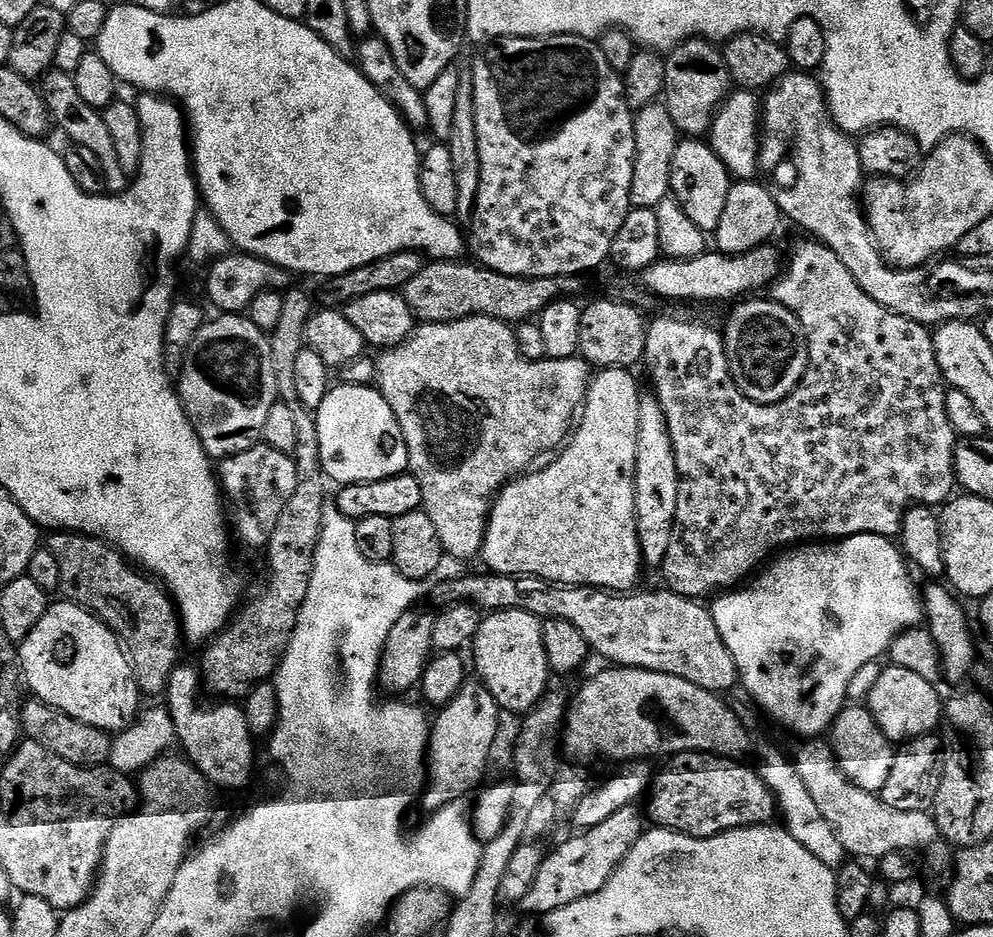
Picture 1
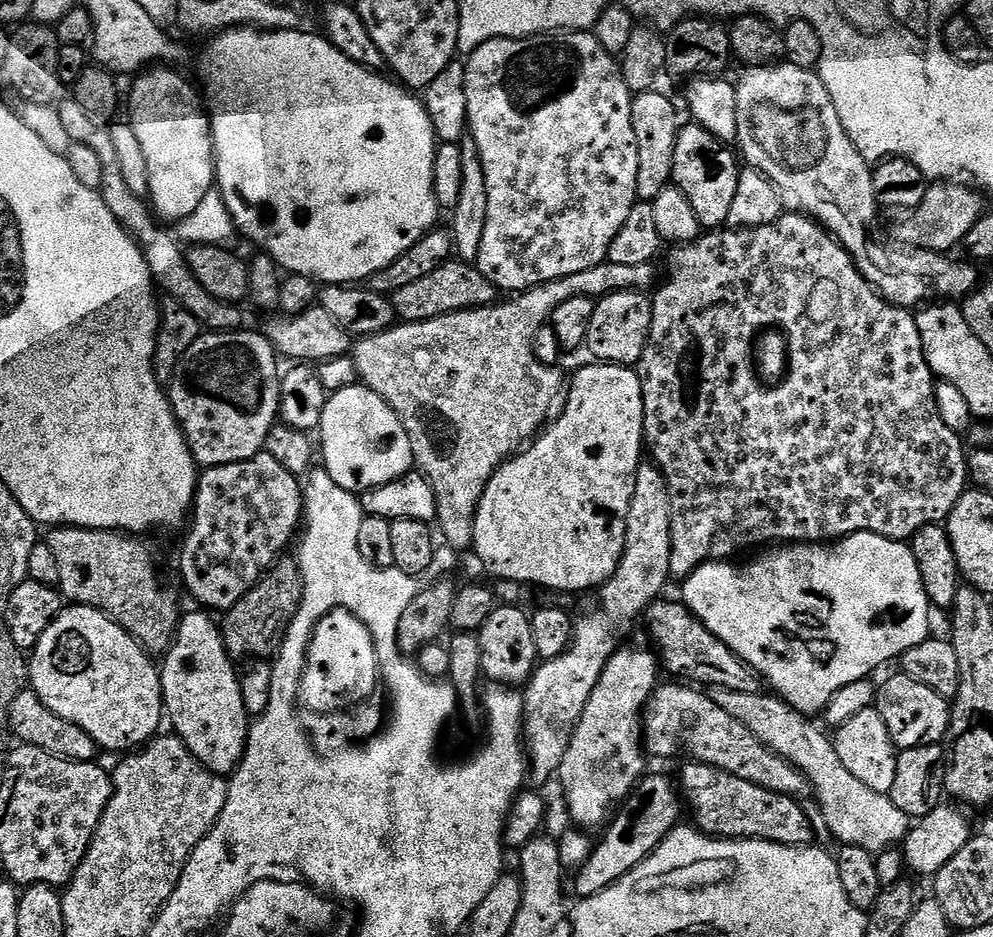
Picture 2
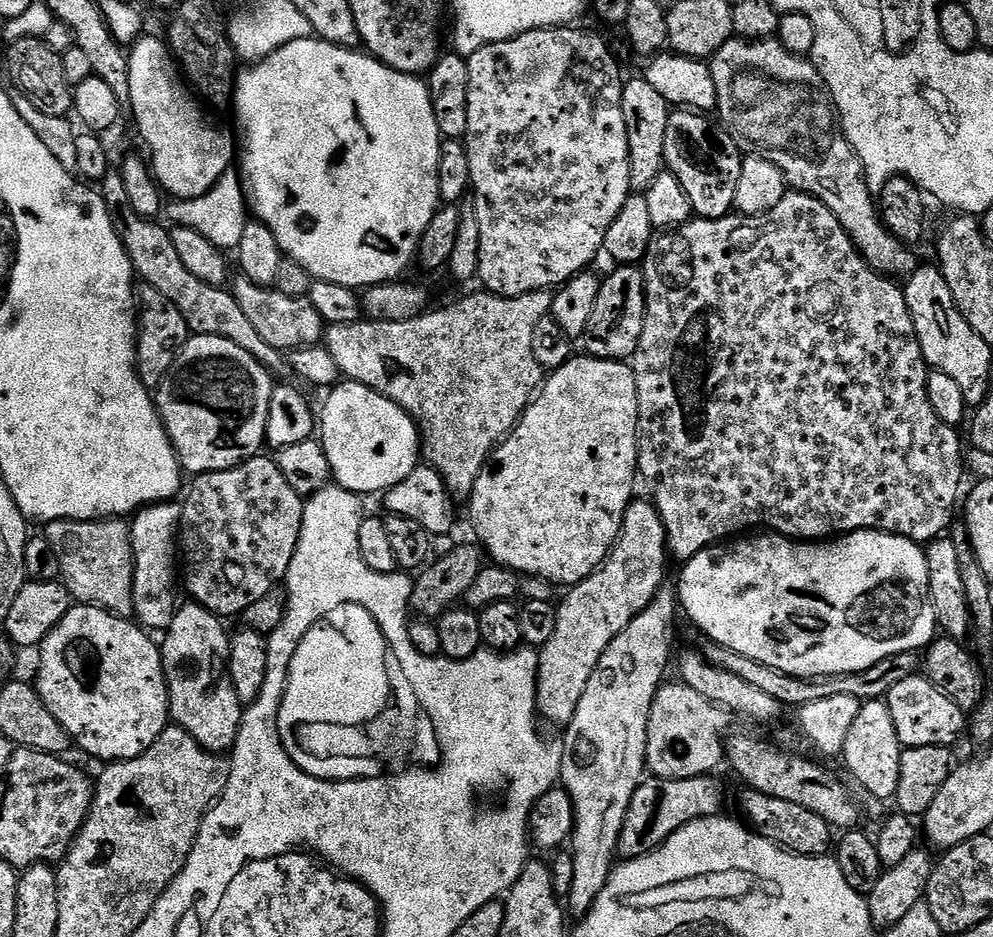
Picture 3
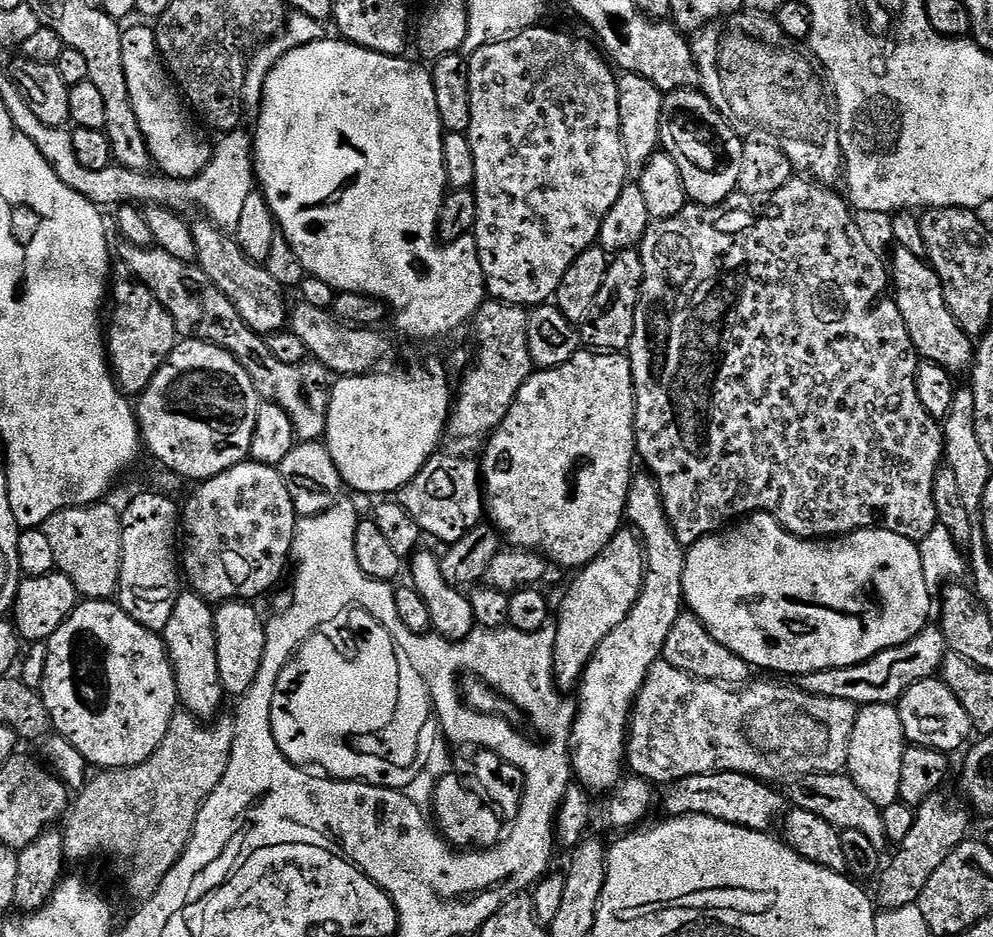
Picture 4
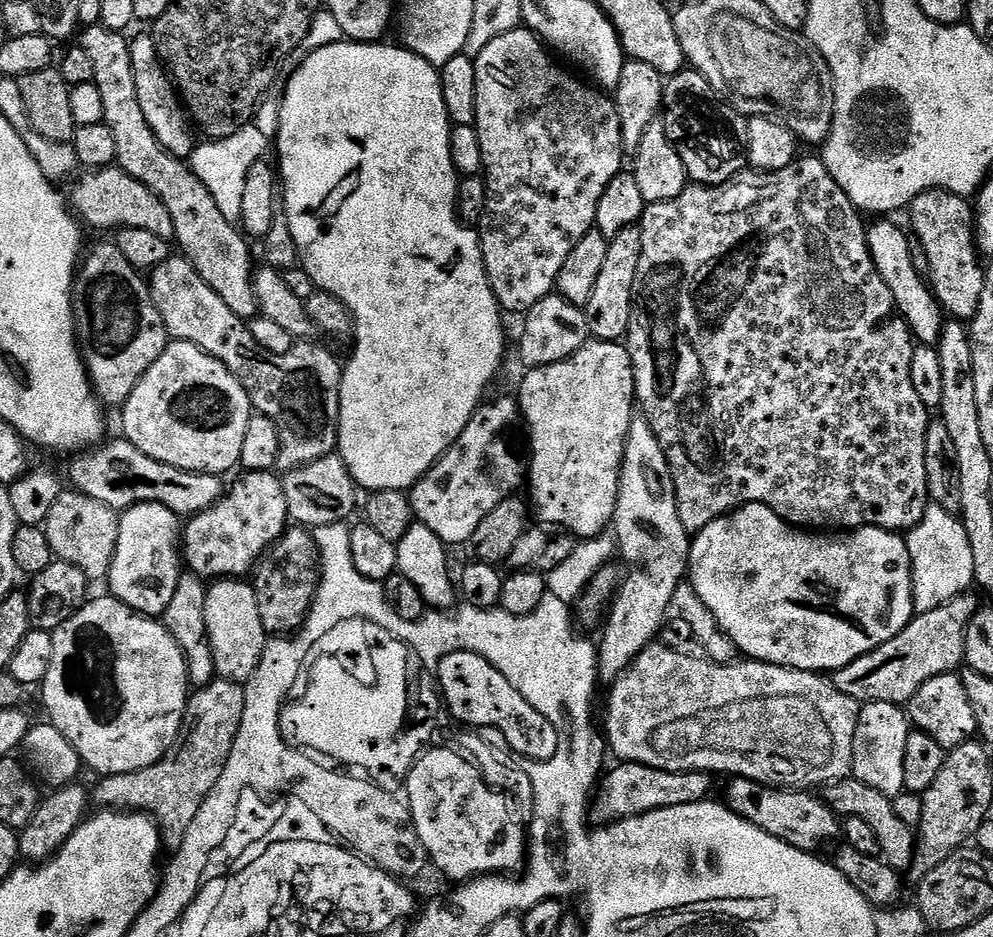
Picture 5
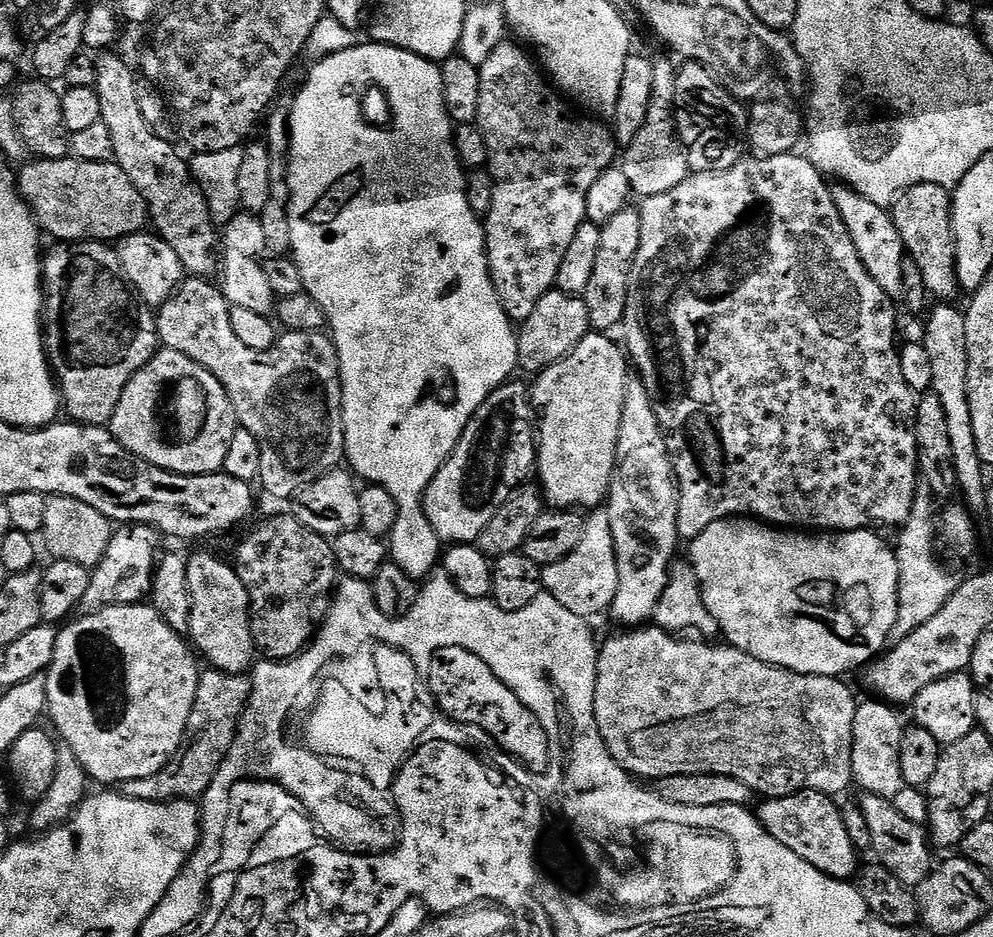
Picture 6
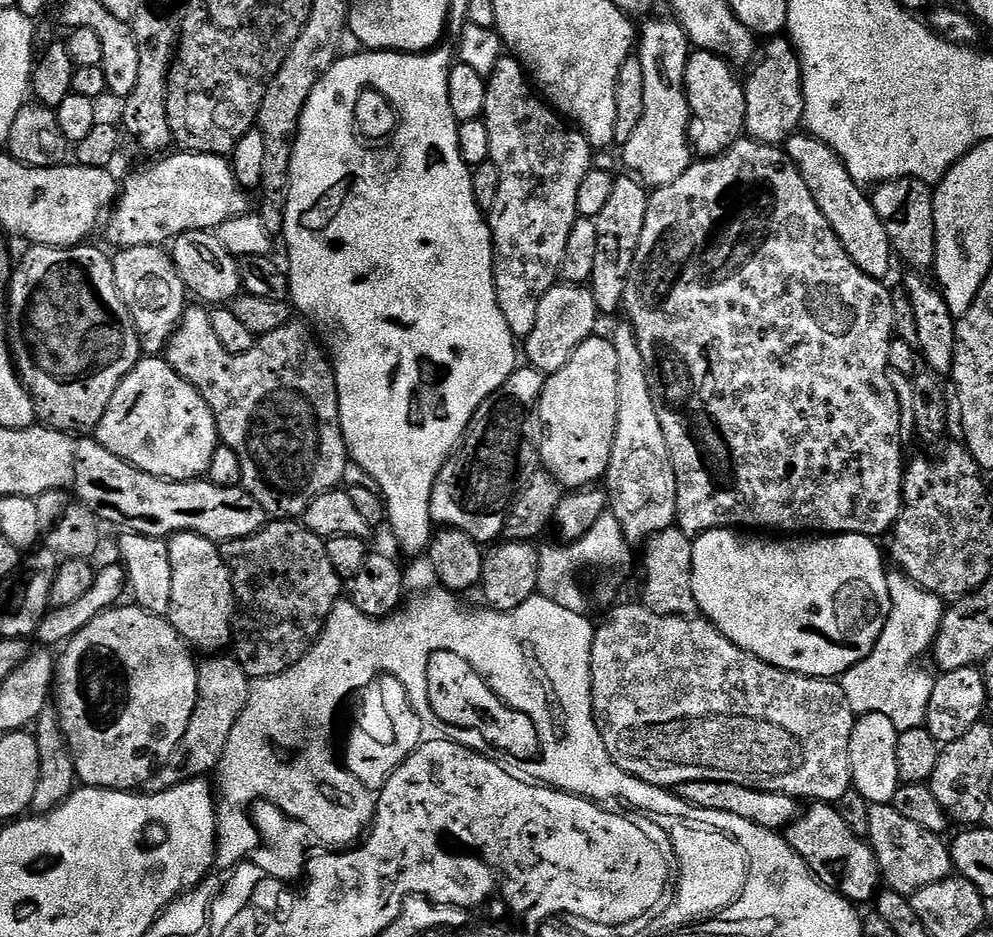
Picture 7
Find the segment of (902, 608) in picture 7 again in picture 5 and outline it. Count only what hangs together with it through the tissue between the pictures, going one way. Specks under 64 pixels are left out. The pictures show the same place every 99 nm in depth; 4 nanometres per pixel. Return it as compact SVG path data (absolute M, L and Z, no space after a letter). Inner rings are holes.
M929 503L922 522L907 533L905 544L911 558L913 607L917 613L929 612L948 604L954 597L967 593L975 583L974 558L971 557L966 528L953 513L942 510L937 504Z

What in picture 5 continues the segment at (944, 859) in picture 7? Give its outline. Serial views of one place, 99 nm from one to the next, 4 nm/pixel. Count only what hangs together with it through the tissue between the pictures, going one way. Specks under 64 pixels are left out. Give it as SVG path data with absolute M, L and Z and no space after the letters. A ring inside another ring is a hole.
M849 778L846 780L837 780L829 783L827 787L823 789L822 800L824 804L828 805L840 818L847 819L861 819L862 822L866 822L867 826L870 826L871 830L874 830L874 835L878 840L878 846L880 847L880 856L886 861L886 863L899 874L907 873L911 866L912 859L915 856L916 850L916 838L917 833L909 827L906 822L900 822L896 814L894 814L893 801L889 797L883 796L882 793L874 790L870 786L866 786L862 781Z

